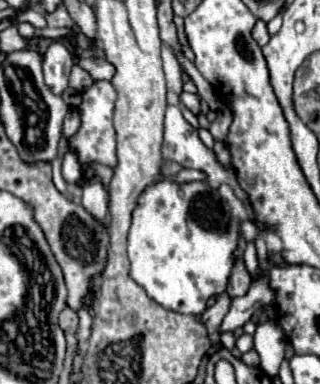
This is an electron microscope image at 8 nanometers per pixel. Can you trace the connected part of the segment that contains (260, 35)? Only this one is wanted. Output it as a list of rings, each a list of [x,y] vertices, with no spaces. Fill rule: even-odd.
[[[258,20],[254,30],[252,30],[252,36],[254,40],[260,44],[260,46],[266,46],[268,40],[270,40],[270,34],[268,34],[268,24],[264,20]]]

